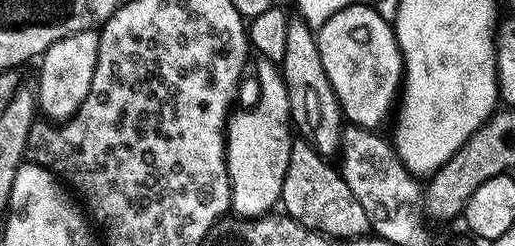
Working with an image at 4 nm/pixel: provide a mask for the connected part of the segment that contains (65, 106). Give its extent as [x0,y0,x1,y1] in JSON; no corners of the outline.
[37,29,99,123]

